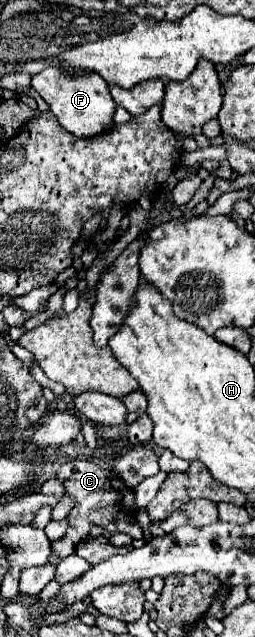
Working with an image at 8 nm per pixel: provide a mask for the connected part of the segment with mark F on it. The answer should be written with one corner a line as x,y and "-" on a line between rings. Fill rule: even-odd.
49,66
43,72
31,76
31,88
49,104
49,110
55,114
59,124
75,136
89,138
107,130
113,124
115,102
109,96
107,82
97,72
77,72
69,74
61,66

